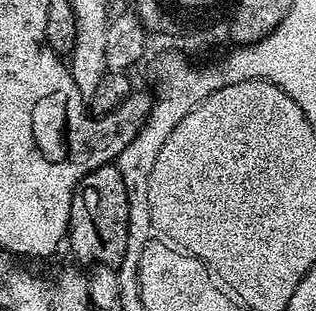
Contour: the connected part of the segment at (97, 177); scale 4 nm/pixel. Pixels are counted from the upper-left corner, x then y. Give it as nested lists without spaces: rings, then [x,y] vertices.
[[[115,165],[99,167],[86,173],[86,177],[82,177],[82,181],[76,186],[70,205],[66,243],[67,246],[72,246],[73,253],[84,263],[119,268],[128,248],[128,202],[126,201],[126,181],[122,181],[122,173],[118,173]]]

